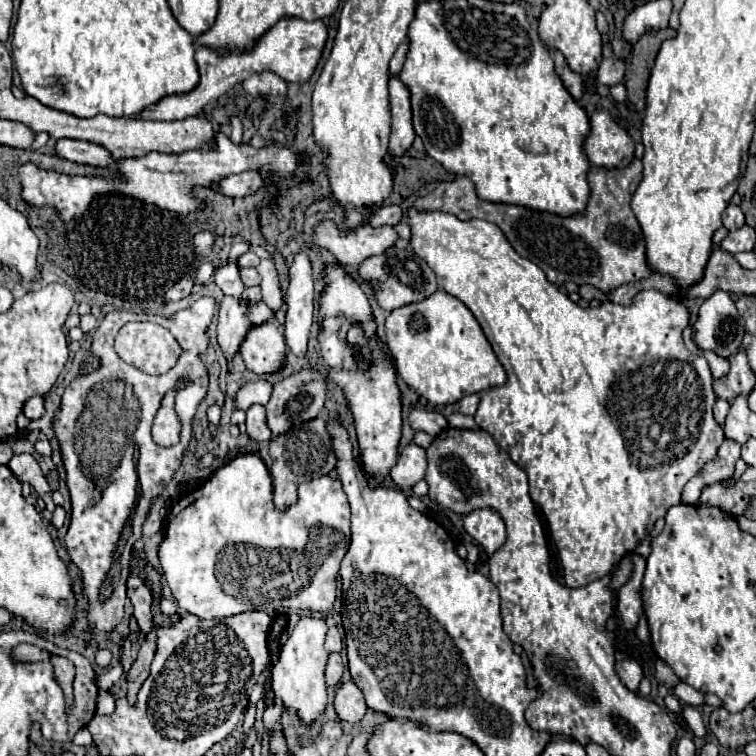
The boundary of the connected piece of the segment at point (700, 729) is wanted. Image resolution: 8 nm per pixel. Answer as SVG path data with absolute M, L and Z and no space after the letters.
M685 706L685 708L683 708L683 720L689 724L689 728L693 730L693 734L695 734L697 738L705 738L707 730L705 730L705 726L703 726L701 714L699 714L693 706Z

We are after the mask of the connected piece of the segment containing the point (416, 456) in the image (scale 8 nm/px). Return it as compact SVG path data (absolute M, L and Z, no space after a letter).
M409 444L399 454L395 468L391 468L391 480L393 480L395 488L411 490L419 480L425 478L425 470L427 470L425 450L415 444Z

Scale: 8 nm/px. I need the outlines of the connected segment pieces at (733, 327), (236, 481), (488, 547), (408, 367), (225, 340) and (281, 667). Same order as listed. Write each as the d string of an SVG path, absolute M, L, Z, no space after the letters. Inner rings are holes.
M715 292L699 308L699 318L693 324L693 342L701 350L713 350L719 356L737 354L745 334L743 320L729 292Z
M243 454L219 468L201 490L171 508L165 538L159 544L159 562L177 604L203 620L251 610L267 614L309 610L317 614L333 608L335 576L349 548L349 538L349 502L339 480L331 476L315 478L299 488L299 500L293 506L279 510L273 502L273 480L267 466L257 454ZM253 546L275 552L253 552L253 566L249 566L249 550Z
M483 508L463 518L467 534L479 542L487 556L493 556L505 544L505 524L497 512Z
M443 290L419 304L393 310L385 322L385 332L397 376L435 406L455 404L467 394L507 382L505 368L497 360L471 310Z
M223 296L217 316L217 342L225 358L237 354L239 340L243 340L247 328L251 328L247 318L247 302L235 296Z
M301 618L295 626L293 634L287 638L287 642L281 648L277 664L271 668L271 680L273 680L273 692L275 698L281 700L281 704L287 710L293 710L299 720L305 726L313 726L327 708L327 686L325 686L325 664L327 664L327 652L323 648L327 636L327 624L321 618Z

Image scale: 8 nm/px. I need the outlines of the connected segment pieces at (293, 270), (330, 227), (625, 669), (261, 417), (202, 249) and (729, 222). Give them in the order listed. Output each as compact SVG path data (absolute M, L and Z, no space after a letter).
M301 250L289 266L289 288L285 292L285 342L297 356L303 356L307 350L307 336L313 322L313 296L315 282L311 276L311 260Z
M321 222L315 226L313 240L333 252L343 268L357 270L357 266L371 258L387 252L393 248L399 240L399 234L393 226L379 226L373 228L365 224L363 228L357 228L353 234L347 234L339 230L333 222Z
M621 660L615 664L615 670L621 678L621 682L631 690L631 692L637 692L639 690L639 684L643 680L643 668L637 660Z
M251 406L247 410L247 434L261 442L261 440L269 440L271 438L271 430L267 428L267 420L265 420L265 408L263 406Z
M199 232L199 236L195 236L195 246L197 246L195 252L197 252L199 258L209 254L213 240L215 240L215 236L211 236L211 232Z
M729 204L727 210L723 212L723 226L725 226L727 230L737 230L737 228L741 228L743 224L745 224L745 216L743 216L741 208L735 206L735 204Z

